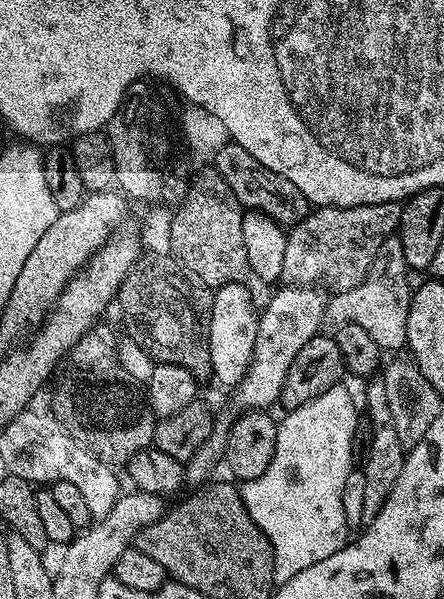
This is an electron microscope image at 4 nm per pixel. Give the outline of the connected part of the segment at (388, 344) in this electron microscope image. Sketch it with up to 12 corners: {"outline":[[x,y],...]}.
{"outline":[[404,261],[371,264],[332,295],[327,318],[359,324],[382,351],[405,346],[411,274]]}

